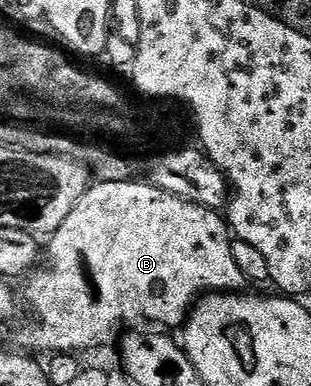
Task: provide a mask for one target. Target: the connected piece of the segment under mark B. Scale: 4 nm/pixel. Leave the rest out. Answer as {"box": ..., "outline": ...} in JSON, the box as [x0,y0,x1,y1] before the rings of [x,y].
{"box":[18,179,247,355],"outline":[[[135,179],[124,183],[104,183],[100,181],[91,184],[90,188],[86,190],[86,194],[80,199],[80,203],[76,203],[76,207],[72,207],[68,219],[64,219],[64,223],[60,223],[57,231],[50,234],[48,238],[50,246],[47,249],[45,246],[44,249],[44,263],[39,264],[25,278],[25,281],[27,281],[24,305],[25,308],[27,305],[34,312],[35,321],[31,325],[24,326],[19,331],[18,341],[23,345],[21,348],[26,351],[33,351],[35,354],[47,352],[46,354],[50,355],[56,353],[82,355],[85,349],[98,349],[101,345],[112,344],[114,340],[115,344],[123,336],[124,330],[127,328],[127,326],[125,327],[126,321],[151,321],[154,324],[151,326],[165,327],[170,331],[174,331],[174,328],[177,330],[179,327],[185,326],[186,319],[199,297],[207,293],[237,293],[247,288],[246,277],[240,271],[240,267],[236,267],[236,259],[232,259],[231,240],[232,234],[227,222],[215,210],[205,209],[196,203],[180,199],[168,191],[156,188],[145,180]]]}

